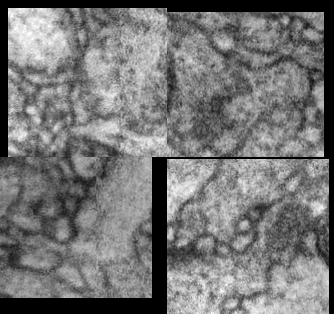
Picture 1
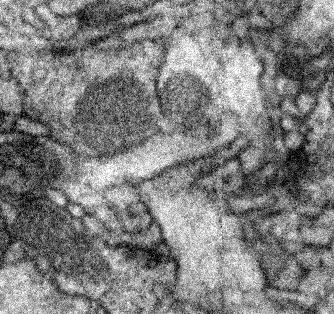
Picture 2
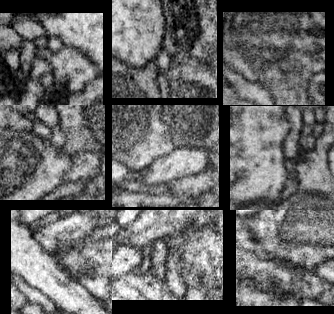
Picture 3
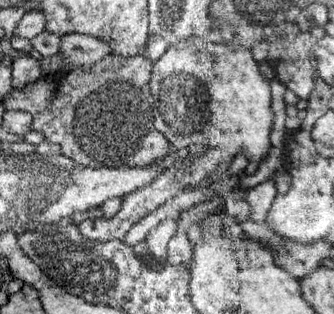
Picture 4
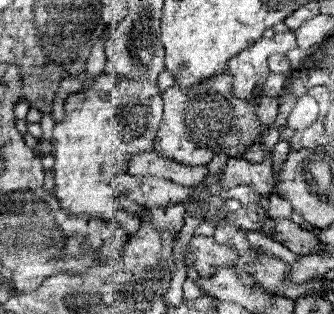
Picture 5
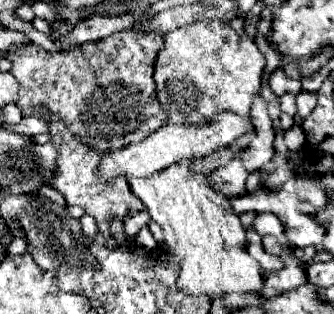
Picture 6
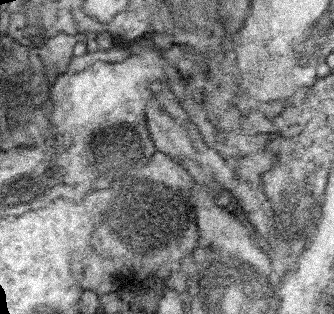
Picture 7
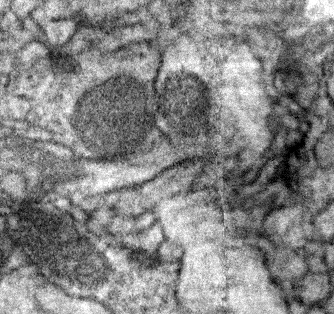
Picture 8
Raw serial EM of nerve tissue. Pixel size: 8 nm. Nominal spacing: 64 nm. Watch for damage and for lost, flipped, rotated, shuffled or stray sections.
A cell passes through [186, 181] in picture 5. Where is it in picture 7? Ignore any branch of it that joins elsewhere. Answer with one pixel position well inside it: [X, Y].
[170, 137]

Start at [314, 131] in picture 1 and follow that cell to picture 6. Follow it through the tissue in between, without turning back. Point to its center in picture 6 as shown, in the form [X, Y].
[28, 126]

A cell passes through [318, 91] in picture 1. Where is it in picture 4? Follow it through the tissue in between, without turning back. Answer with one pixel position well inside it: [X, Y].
[18, 122]

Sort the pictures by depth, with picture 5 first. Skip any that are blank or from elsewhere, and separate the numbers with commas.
5, 3, 7, 4, 8, 2, 6, 1

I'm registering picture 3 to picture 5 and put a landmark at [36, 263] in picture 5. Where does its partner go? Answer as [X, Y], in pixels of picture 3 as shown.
[310, 254]

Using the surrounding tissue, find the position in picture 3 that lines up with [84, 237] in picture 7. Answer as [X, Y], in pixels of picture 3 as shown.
[117, 44]

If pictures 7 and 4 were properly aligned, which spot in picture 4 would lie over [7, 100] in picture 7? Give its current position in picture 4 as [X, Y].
[261, 16]

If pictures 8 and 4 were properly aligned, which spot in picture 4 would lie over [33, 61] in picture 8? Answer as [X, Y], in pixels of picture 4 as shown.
[25, 74]

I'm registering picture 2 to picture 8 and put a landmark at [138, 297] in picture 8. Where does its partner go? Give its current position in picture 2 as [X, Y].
[134, 296]

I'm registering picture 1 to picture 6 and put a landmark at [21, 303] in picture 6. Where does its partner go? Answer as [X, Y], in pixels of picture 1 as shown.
[307, 305]

